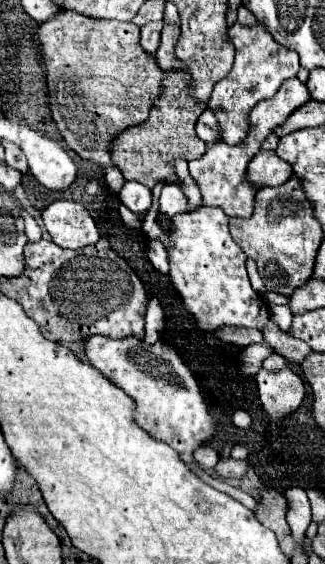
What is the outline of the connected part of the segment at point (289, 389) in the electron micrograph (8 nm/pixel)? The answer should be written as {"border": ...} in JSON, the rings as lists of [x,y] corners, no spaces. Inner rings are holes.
{"border":[[[289,368],[279,372],[259,370],[255,380],[259,386],[259,400],[269,420],[269,430],[273,434],[279,434],[279,420],[293,414],[301,406],[305,386],[301,378]]]}

